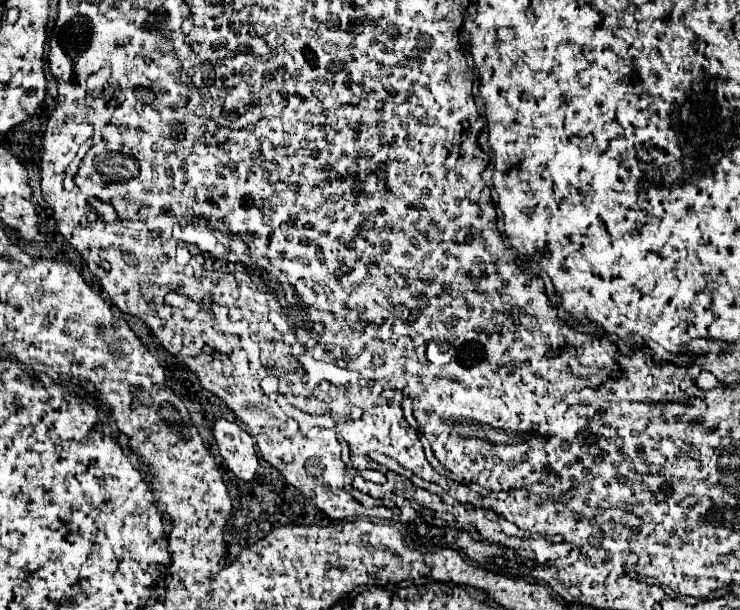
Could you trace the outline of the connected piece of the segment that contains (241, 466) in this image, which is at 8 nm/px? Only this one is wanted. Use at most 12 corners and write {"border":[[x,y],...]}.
{"border":[[217,419],[213,433],[225,465],[243,481],[259,469],[253,437]]}

